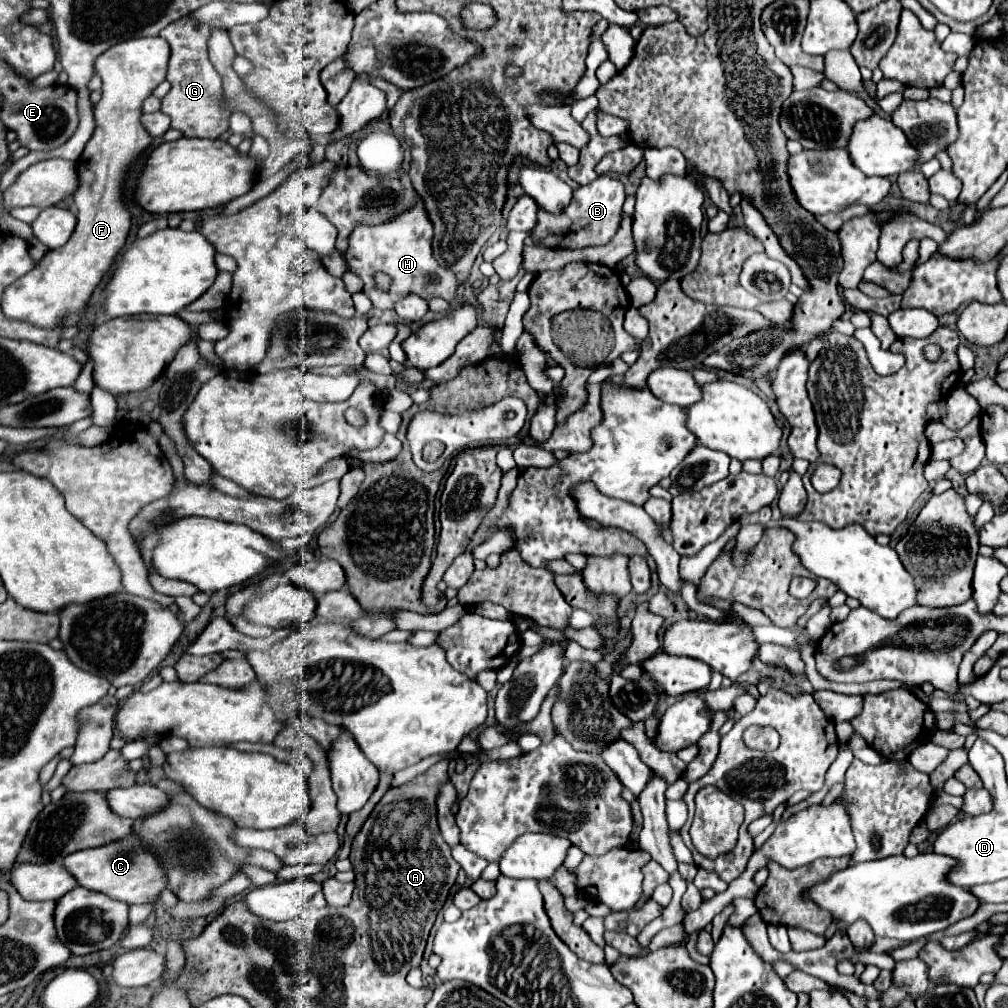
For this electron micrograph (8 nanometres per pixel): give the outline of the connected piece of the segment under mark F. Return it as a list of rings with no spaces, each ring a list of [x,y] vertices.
[[[140,37],[140,39],[122,41],[114,47],[110,47],[108,51],[104,51],[96,59],[94,67],[96,67],[96,73],[102,77],[102,99],[94,105],[96,129],[94,129],[90,141],[86,143],[86,147],[82,151],[82,157],[80,157],[80,163],[78,163],[80,183],[78,183],[78,189],[74,193],[74,207],[76,207],[74,211],[76,211],[76,217],[78,217],[76,231],[64,247],[48,251],[28,275],[18,279],[16,283],[12,283],[4,291],[2,311],[4,311],[6,317],[28,321],[28,323],[38,325],[38,327],[54,327],[56,323],[60,323],[64,313],[80,311],[88,303],[94,287],[102,281],[102,277],[110,269],[114,257],[124,247],[126,235],[128,235],[128,229],[130,229],[130,213],[126,209],[126,203],[122,201],[122,189],[120,187],[122,187],[122,181],[126,177],[128,165],[152,141],[152,137],[148,135],[148,131],[144,131],[144,125],[140,123],[142,103],[166,79],[168,59],[170,59],[168,43],[164,43],[164,39],[160,39],[160,37]]]

